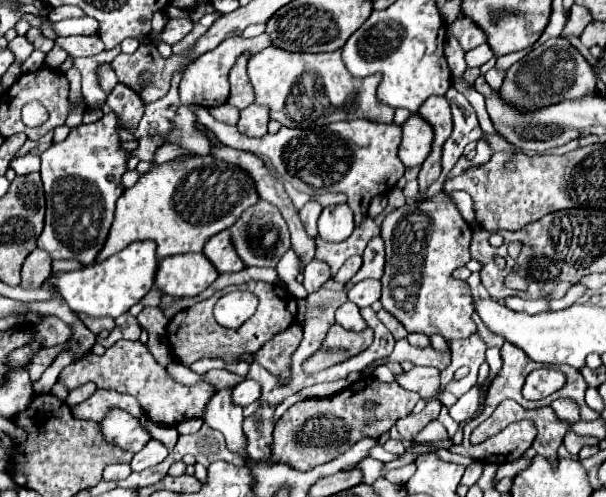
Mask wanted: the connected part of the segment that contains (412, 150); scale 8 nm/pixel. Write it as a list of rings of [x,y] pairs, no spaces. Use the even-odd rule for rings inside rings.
[[[413,113],[403,123],[403,141],[399,147],[399,159],[407,169],[423,165],[423,161],[431,153],[431,145],[433,145],[433,127],[425,119],[421,119],[421,115]]]

